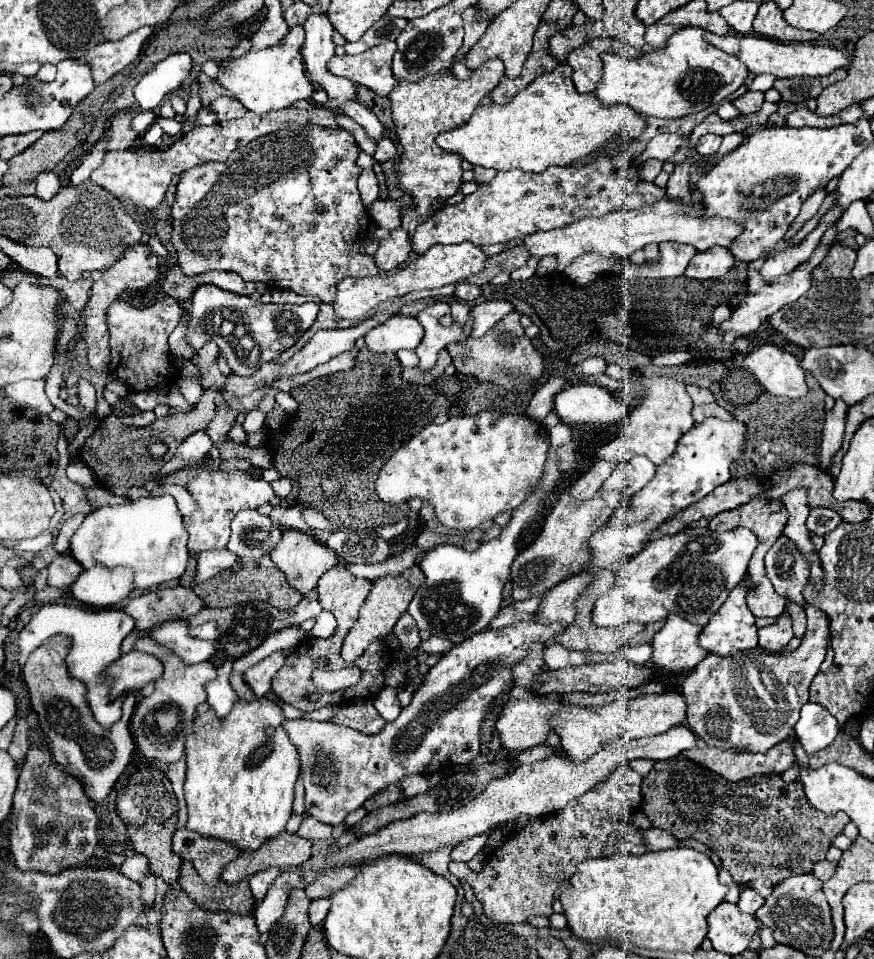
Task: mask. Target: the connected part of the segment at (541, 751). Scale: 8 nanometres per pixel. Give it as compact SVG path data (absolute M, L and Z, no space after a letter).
M545 745L536 746L523 750L518 754L517 760L519 763L531 763L533 761L544 760L555 753L555 750Z

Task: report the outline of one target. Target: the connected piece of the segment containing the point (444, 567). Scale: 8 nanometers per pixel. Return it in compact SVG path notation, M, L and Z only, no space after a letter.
M560 422L554 428L550 428L548 434L550 450L544 464L544 474L536 484L536 490L528 494L526 500L512 512L510 522L502 528L502 534L498 538L482 542L476 552L466 552L464 548L458 548L454 544L442 544L424 554L420 568L426 576L426 582L418 588L408 606L408 614L416 620L420 630L430 630L440 638L448 638L454 644L460 644L476 632L486 630L490 620L500 612L502 588L504 582L510 578L510 566L518 554L516 538L522 532L522 528L536 518L546 496L556 488L558 480L564 476L558 468L556 450L574 438L574 428L570 424Z

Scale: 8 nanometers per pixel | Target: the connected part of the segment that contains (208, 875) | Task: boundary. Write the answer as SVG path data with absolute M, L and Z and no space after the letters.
M186 828L176 830L172 850L182 860L192 862L206 884L218 882L224 866L238 858L238 850L230 850L230 846L222 846L222 842L210 842L200 834L190 834Z

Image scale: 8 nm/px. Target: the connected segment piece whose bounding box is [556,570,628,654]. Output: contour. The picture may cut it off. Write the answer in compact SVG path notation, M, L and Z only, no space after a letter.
M610 570L598 572L596 582L592 582L576 602L576 610L578 610L576 620L562 634L556 636L556 642L566 646L568 650L588 650L588 652L604 652L604 654L612 654L620 646L624 646L628 638L622 632L622 628L598 628L590 620L594 602L598 600L598 596L602 596L602 592L608 592L612 588L614 576L616 574Z

